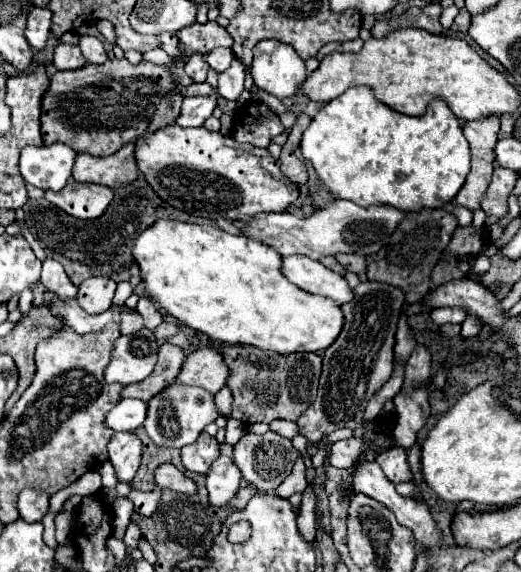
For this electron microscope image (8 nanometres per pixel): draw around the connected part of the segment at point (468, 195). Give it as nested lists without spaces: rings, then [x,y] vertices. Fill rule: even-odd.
[[[490,117],[486,121],[470,121],[464,125],[464,135],[472,149],[472,169],[466,177],[466,183],[452,199],[452,207],[466,207],[472,213],[480,209],[480,201],[488,189],[492,179],[494,165],[494,141],[500,127],[498,117]]]

